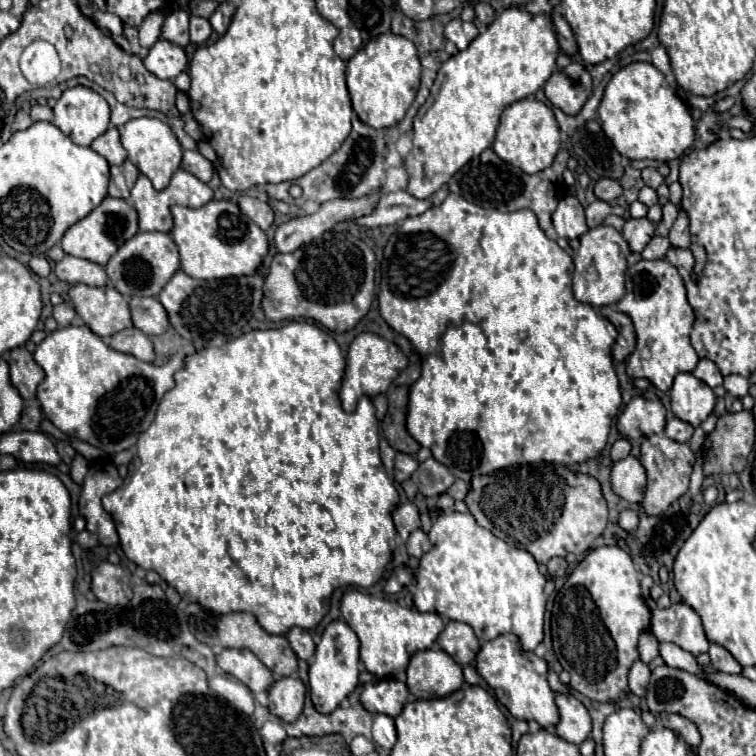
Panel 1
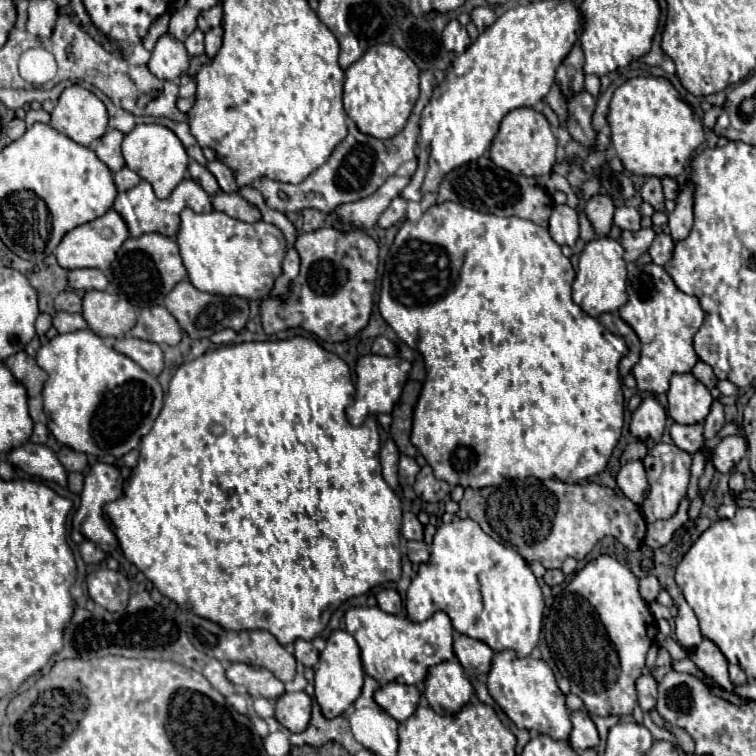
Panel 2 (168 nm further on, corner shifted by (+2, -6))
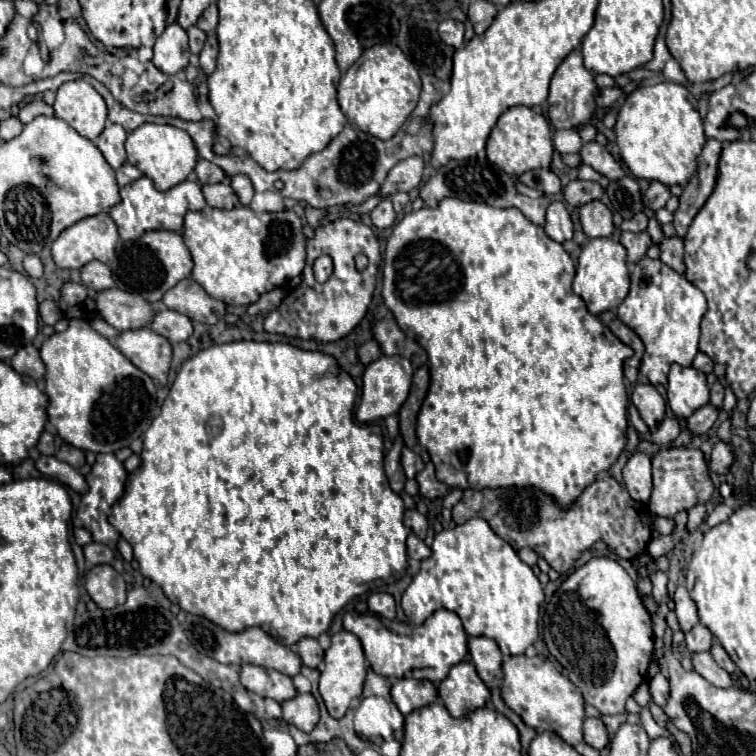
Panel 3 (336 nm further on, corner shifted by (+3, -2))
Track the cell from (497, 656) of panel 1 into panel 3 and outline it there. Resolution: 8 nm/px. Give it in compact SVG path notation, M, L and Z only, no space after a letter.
M510 656L502 662L504 680L500 686L500 696L510 710L514 710L526 726L534 730L552 730L570 746L582 740L584 722L584 700L580 690L562 676L546 656Z

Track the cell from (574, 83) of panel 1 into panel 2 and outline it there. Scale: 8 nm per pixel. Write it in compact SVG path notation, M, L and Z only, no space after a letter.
M581 92L567 100L567 108L569 108L567 130L573 136L573 140L587 150L595 148L595 140L597 140L597 132L593 130L593 124L591 124L595 104L597 100L589 92Z

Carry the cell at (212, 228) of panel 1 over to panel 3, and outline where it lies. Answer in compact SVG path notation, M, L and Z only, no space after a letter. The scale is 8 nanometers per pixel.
M238 206L232 210L204 208L200 212L188 210L184 216L184 244L188 246L194 270L192 278L216 300L226 302L228 306L248 306L254 304L264 292L282 286L286 278L302 274L306 260L306 246L302 234L302 222L292 210L282 212L254 212L248 206Z

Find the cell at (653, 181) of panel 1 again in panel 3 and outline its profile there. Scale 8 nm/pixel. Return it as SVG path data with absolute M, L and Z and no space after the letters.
M654 180L654 182L650 182L650 188L646 190L646 194L644 194L642 200L644 200L644 206L646 206L646 208L652 208L652 210L656 212L656 210L660 210L660 208L666 206L668 198L670 198L668 186Z

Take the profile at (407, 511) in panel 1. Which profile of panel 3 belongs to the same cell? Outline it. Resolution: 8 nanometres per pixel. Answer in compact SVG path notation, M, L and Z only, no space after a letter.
M406 510L406 512L404 512L404 524L408 524L408 528L410 528L416 536L420 536L420 540L424 540L426 530L428 530L426 516L422 516L418 510Z

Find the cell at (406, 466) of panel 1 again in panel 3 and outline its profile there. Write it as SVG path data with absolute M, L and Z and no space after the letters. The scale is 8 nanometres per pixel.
M404 448L402 450L402 468L404 468L404 472L406 472L408 478L414 478L424 468L424 462L410 448Z

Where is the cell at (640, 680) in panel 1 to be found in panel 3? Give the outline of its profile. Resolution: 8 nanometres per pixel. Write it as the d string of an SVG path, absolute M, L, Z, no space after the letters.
M656 674L648 684L650 684L652 700L654 700L658 706L664 706L664 704L666 704L666 698L668 698L668 680L666 680L662 674Z

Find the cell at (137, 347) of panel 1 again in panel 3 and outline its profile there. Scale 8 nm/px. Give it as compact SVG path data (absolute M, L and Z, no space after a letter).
M148 326L140 330L126 330L118 336L116 346L134 366L152 376L156 382L166 384L172 348L164 336L152 332Z

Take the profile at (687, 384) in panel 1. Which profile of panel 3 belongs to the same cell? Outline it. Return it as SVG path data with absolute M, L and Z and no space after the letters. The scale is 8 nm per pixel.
M672 364L668 374L668 404L678 420L690 418L698 408L708 404L708 384L702 372L696 372L692 366L684 368Z

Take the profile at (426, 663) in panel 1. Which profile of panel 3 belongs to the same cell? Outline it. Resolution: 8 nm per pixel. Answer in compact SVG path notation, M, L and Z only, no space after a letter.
M470 660L458 662L438 684L438 696L452 716L466 716L484 706L490 698L486 684L478 678Z

